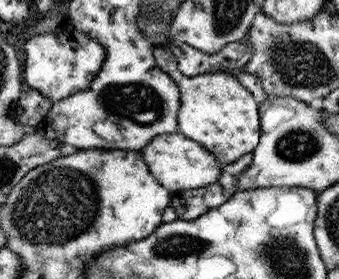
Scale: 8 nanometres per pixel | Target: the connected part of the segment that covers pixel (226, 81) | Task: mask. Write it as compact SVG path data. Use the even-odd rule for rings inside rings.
M166 47L152 48L154 64L168 74L179 91L177 132L200 143L222 164L236 161L256 147L259 140L257 103L250 92L235 78L232 72L203 73L186 77L176 69L170 51Z

